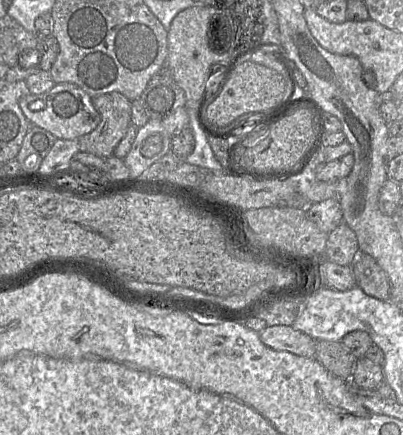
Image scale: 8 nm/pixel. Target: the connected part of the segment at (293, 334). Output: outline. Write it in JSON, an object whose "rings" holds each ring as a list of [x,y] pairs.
{"rings":[[[291,326],[266,327],[259,333],[260,340],[269,348],[297,356],[315,358],[315,340]]]}

